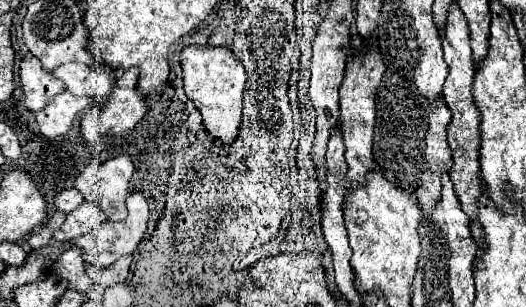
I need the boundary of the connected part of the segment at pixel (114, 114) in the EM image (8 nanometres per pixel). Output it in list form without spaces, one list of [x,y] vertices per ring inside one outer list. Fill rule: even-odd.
[[[135,66],[129,68],[129,70],[125,70],[123,76],[115,82],[115,86],[113,86],[107,102],[103,106],[93,106],[89,112],[85,112],[85,116],[81,118],[81,134],[83,134],[83,138],[87,142],[95,142],[97,134],[119,136],[123,132],[129,132],[145,116],[147,106],[145,106],[143,96],[137,92],[137,76],[139,76],[139,70]]]

